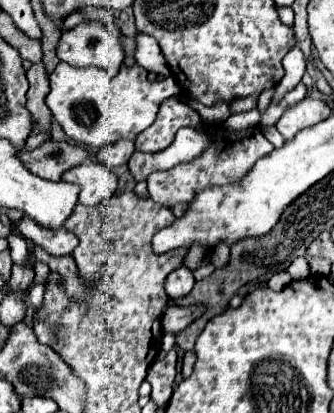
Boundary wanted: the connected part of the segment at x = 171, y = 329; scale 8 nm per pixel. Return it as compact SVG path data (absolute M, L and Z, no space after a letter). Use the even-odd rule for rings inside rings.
M170 303L164 311L164 317L162 317L162 329L164 329L164 333L180 333L200 313L202 313L202 307L196 307L196 305L180 307L176 303Z

